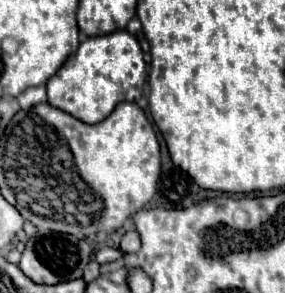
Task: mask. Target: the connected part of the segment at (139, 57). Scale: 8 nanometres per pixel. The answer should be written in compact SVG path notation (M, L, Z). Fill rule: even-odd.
M128 31L88 37L78 51L48 81L48 103L84 123L100 123L122 101L138 101L146 82L146 62L140 41Z

